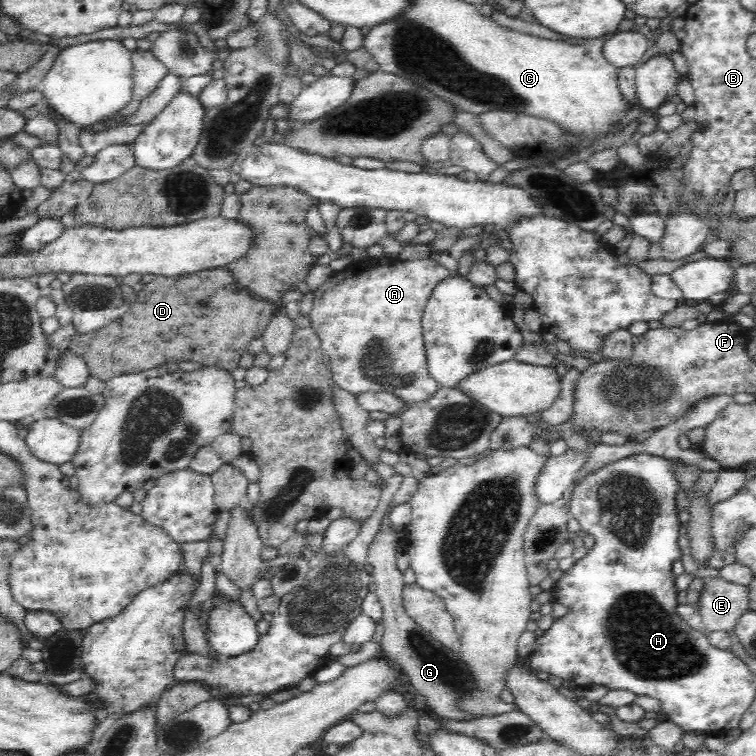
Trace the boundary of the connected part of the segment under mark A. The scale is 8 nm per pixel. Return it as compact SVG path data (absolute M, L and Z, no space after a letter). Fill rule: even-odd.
M382 256L354 261L312 292L314 305L309 317L333 382L356 396L368 392L388 392L398 396L406 405L428 402L433 398L440 388L426 366L421 316L432 290L448 276L451 272L430 258L401 262Z

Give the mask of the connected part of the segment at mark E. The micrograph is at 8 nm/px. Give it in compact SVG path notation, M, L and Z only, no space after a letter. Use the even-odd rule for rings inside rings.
M704 578L707 582L700 593L699 614L708 633L732 631L740 617L750 611L749 592L752 587L742 586L717 578Z

